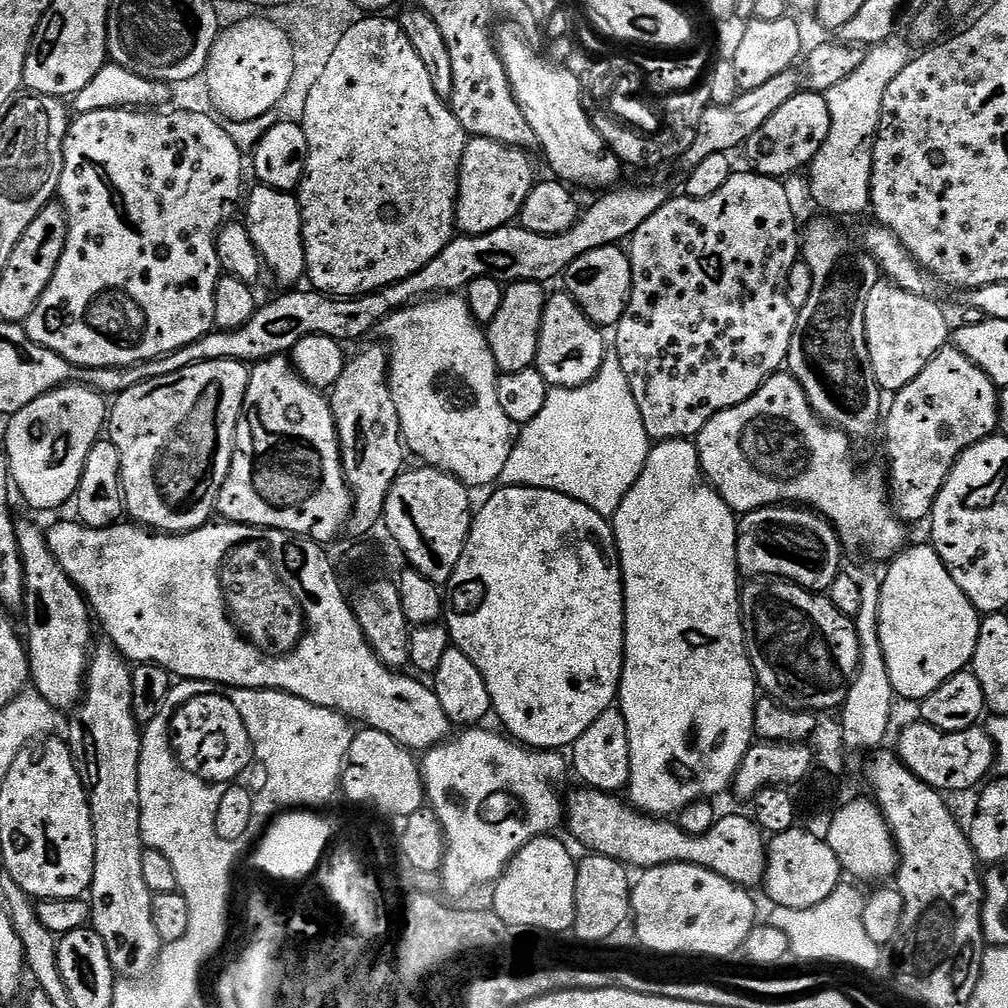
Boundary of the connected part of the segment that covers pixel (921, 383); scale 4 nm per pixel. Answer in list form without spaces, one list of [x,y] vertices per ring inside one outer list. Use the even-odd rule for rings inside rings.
[[[945,346],[942,350],[938,350],[936,357],[930,361],[922,370],[922,374],[918,374],[918,378],[914,378],[914,382],[910,382],[903,388],[901,392],[895,393],[891,397],[892,405],[887,405],[886,419],[882,424],[882,433],[884,432],[884,444],[888,447],[888,468],[886,472],[887,479],[890,481],[890,499],[892,501],[892,510],[896,513],[899,520],[903,520],[905,525],[912,526],[919,520],[927,521],[932,515],[932,507],[938,498],[938,494],[942,490],[942,486],[946,482],[946,478],[950,474],[950,470],[958,462],[960,455],[970,446],[974,446],[978,442],[982,442],[986,437],[993,435],[997,431],[1000,422],[1000,397],[998,395],[998,386],[996,383],[984,373],[981,368],[974,366],[974,362],[970,362],[970,358],[966,358],[966,354],[962,354],[955,346]]]

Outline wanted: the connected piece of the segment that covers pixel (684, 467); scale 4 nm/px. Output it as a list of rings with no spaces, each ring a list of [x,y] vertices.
[[[691,439],[662,440],[649,451],[646,466],[634,482],[630,494],[622,498],[622,506],[610,518],[616,539],[616,552],[620,555],[620,573],[624,579],[624,669],[620,679],[618,707],[626,718],[630,738],[630,778],[626,789],[631,807],[657,818],[672,818],[695,800],[713,798],[719,792],[733,787],[740,763],[754,743],[754,710],[758,699],[756,672],[748,657],[744,641],[744,620],[740,617],[742,573],[736,566],[737,513],[721,498],[708,482],[700,468],[700,451]]]

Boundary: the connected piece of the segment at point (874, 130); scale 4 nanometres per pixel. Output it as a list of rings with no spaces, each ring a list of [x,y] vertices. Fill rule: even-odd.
[[[893,38],[871,45],[864,53],[862,66],[858,66],[850,78],[838,82],[834,90],[823,93],[830,106],[830,134],[826,134],[822,150],[818,150],[812,160],[812,181],[808,184],[813,202],[824,211],[821,213],[836,217],[856,216],[859,212],[869,211],[872,203],[872,151],[880,125],[882,98],[886,98],[886,86],[902,74],[909,62],[909,45],[905,44],[900,38]]]

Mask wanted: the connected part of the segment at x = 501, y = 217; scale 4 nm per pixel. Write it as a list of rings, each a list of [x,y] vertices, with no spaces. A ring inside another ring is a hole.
[[[490,138],[469,139],[462,154],[456,199],[456,227],[463,235],[490,234],[490,230],[509,227],[519,217],[530,190],[538,183],[536,168],[528,156],[523,148],[511,148]]]

